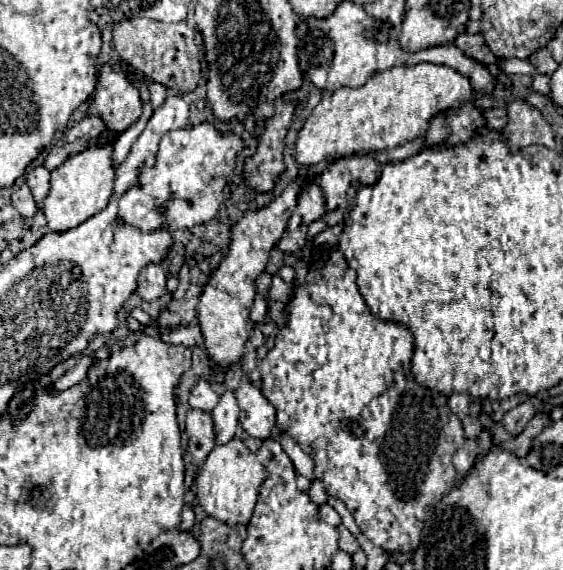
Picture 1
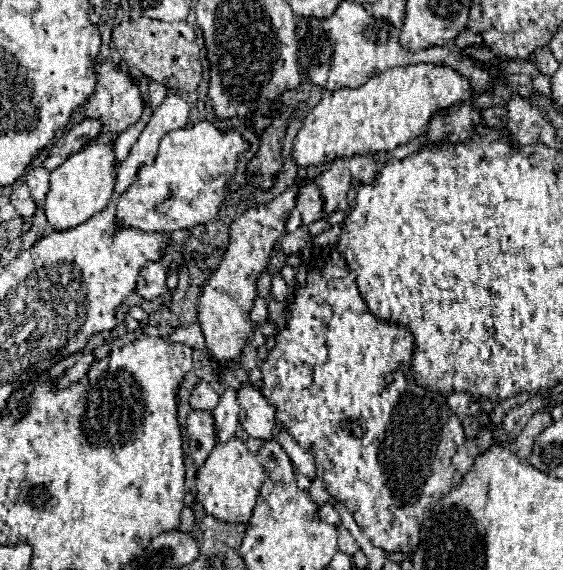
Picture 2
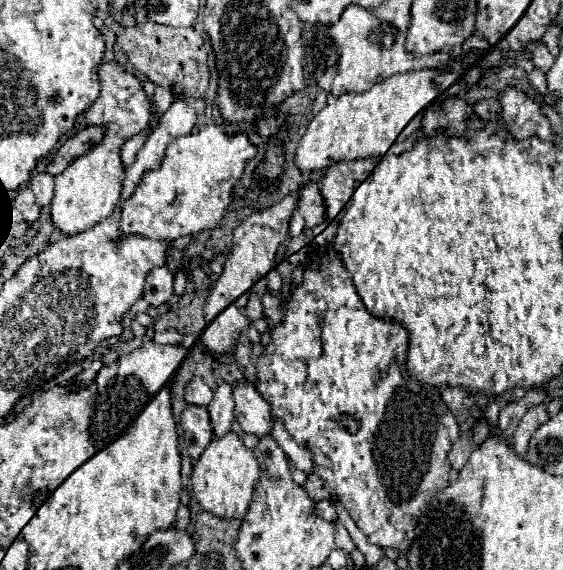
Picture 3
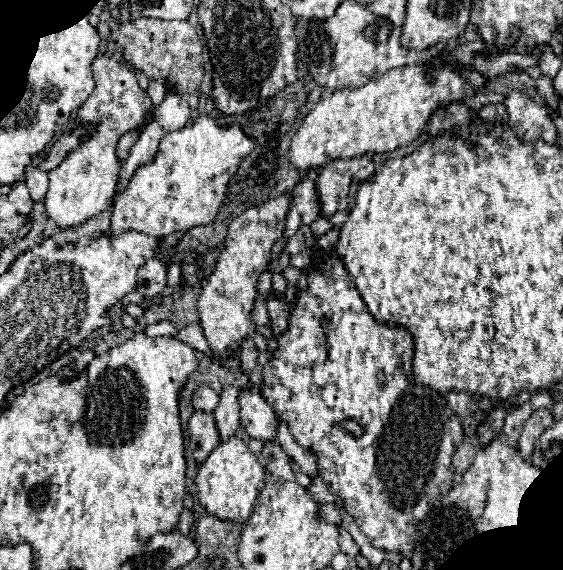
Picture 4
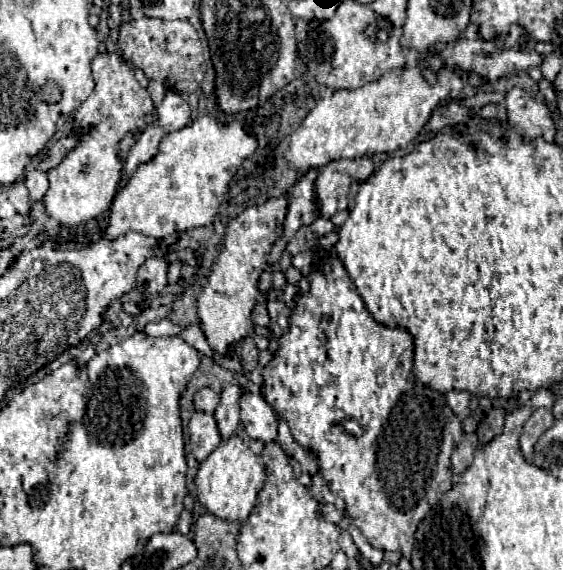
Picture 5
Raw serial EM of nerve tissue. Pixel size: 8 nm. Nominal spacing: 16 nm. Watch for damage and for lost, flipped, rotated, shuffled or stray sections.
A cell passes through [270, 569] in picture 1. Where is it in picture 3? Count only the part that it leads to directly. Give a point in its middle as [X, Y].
[282, 539]

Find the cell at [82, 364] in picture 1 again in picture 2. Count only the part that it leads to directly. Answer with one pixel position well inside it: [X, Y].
[82, 368]

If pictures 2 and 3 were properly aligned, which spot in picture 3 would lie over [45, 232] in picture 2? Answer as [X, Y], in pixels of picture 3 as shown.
[51, 238]

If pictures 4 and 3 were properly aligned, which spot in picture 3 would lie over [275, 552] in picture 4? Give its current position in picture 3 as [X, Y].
[272, 549]

